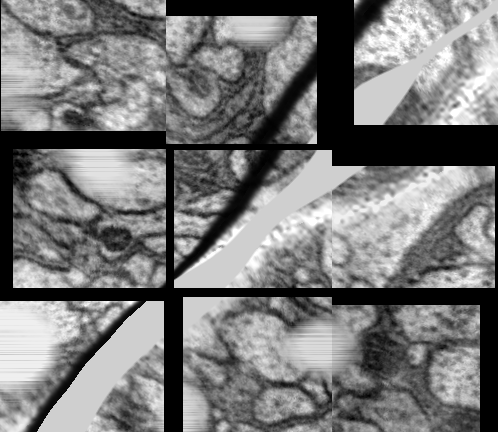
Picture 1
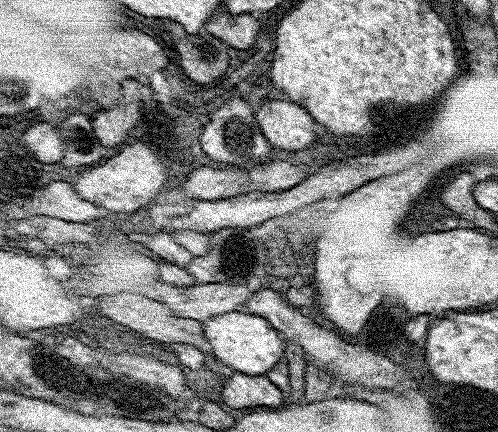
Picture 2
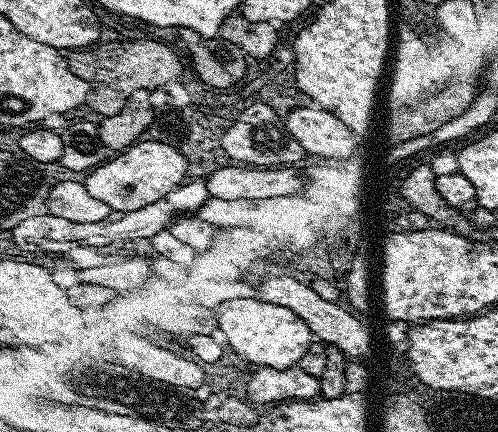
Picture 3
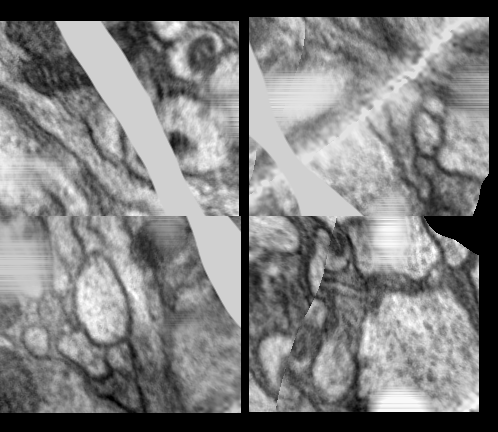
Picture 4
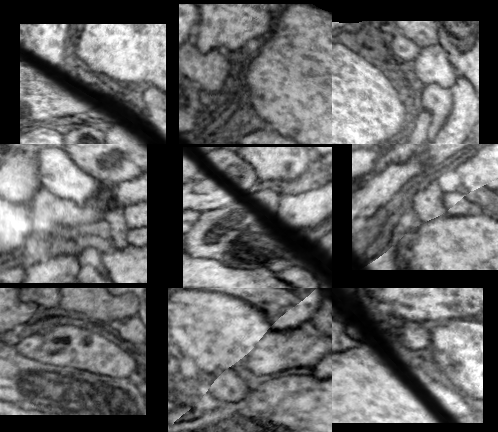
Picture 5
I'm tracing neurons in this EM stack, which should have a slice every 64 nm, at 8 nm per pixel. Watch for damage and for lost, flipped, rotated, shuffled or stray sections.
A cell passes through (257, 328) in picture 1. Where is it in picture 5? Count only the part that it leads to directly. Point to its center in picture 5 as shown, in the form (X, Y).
(225, 338)

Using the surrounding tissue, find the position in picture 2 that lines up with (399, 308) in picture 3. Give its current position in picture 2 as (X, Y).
(419, 303)

